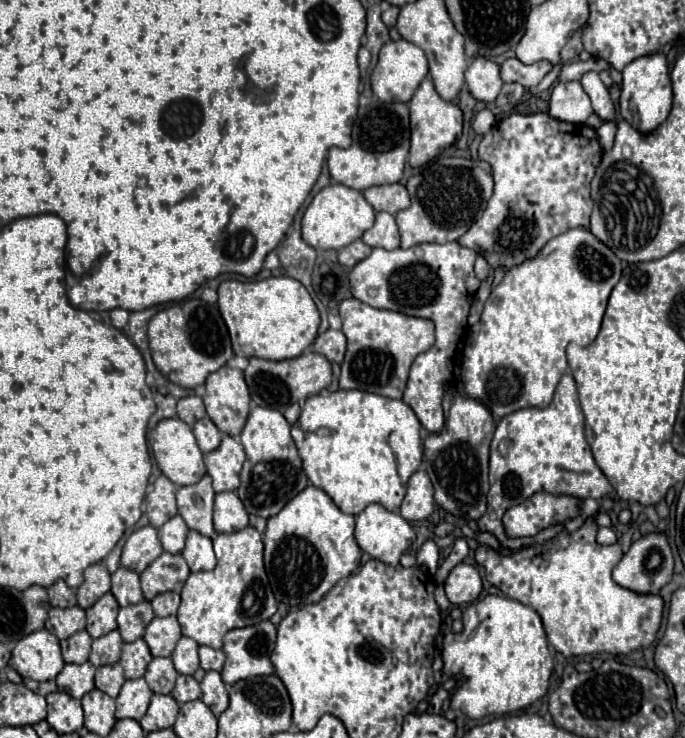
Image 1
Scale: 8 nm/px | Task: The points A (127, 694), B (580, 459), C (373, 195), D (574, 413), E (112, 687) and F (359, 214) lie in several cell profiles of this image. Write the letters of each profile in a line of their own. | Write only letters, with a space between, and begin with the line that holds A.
A
B D
C
E
F

